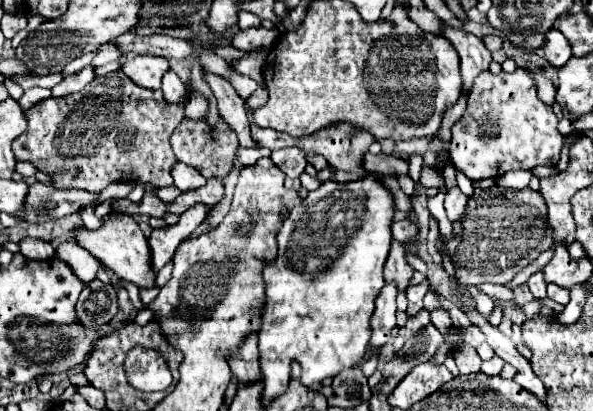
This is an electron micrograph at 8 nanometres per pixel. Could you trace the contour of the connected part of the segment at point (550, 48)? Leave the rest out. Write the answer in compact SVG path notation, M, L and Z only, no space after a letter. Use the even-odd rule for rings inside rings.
M551 30L551 32L547 34L547 42L545 42L545 46L543 46L543 54L545 54L545 58L547 58L555 68L561 68L561 66L573 56L567 38L565 38L559 30Z

